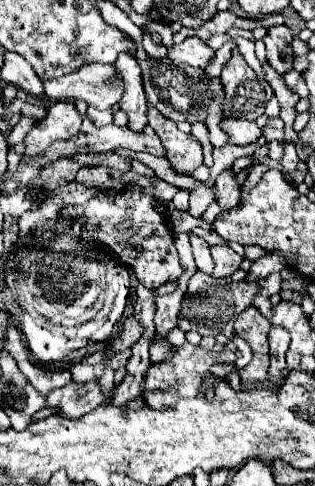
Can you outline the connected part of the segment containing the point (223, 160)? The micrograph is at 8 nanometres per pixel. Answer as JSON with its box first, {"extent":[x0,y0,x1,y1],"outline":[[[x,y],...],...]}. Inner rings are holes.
{"extent":[205,136,267,188],"outline":[[[261,136],[255,144],[249,144],[249,146],[231,146],[231,144],[225,144],[221,148],[215,148],[213,150],[213,166],[211,166],[211,178],[205,182],[209,188],[215,184],[215,178],[229,166],[233,166],[233,162],[241,156],[251,156],[259,146],[263,146],[267,140]]]}

